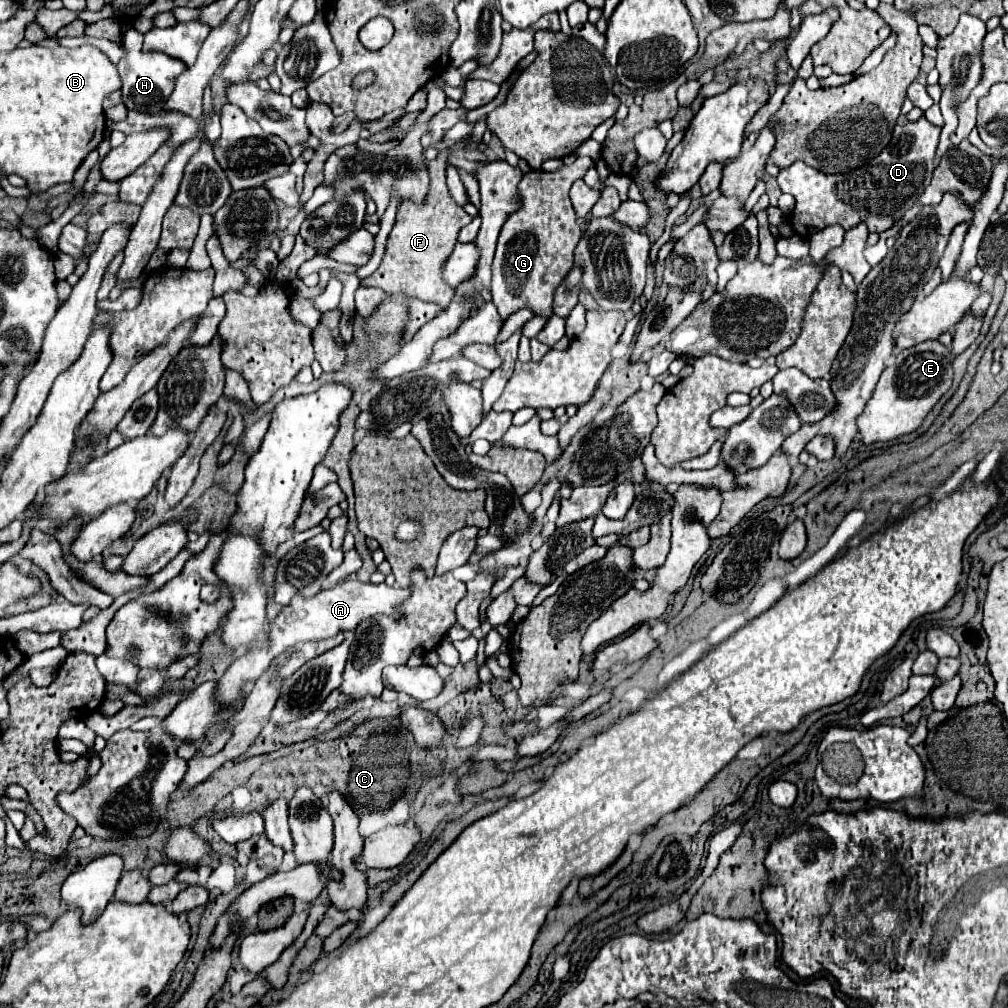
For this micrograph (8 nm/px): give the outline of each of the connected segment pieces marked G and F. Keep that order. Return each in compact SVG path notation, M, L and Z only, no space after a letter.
M577 157L573 165L563 165L559 171L529 171L523 175L517 187L521 205L507 217L493 259L491 293L501 317L507 319L523 307L533 309L535 315L553 315L555 291L573 267L573 251L581 239L577 215L569 199L569 187L593 165L593 159Z
M441 149L439 157L429 161L431 175L429 201L425 201L425 205L409 205L409 201L405 201L405 205L399 205L397 221L387 239L385 257L379 269L371 277L363 279L361 285L373 285L383 291L405 291L421 301L429 301L441 307L449 305L453 289L441 281L441 265L445 263L445 257L449 257L449 253L453 251L461 227L471 223L471 217L465 213L465 209L457 205L449 195L445 177L449 157L451 149Z

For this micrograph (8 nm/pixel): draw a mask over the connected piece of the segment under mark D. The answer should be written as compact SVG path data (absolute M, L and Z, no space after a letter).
M925 115L917 121L895 125L887 149L883 149L877 159L865 167L863 177L861 169L855 169L849 175L823 175L803 161L781 169L777 175L779 187L783 193L793 195L797 201L789 219L793 231L807 239L811 233L835 223L849 229L857 225L857 221L865 221L871 233L883 233L919 199L921 187L925 183L925 163L930 164L927 159L935 158L940 133L941 128L931 124Z

